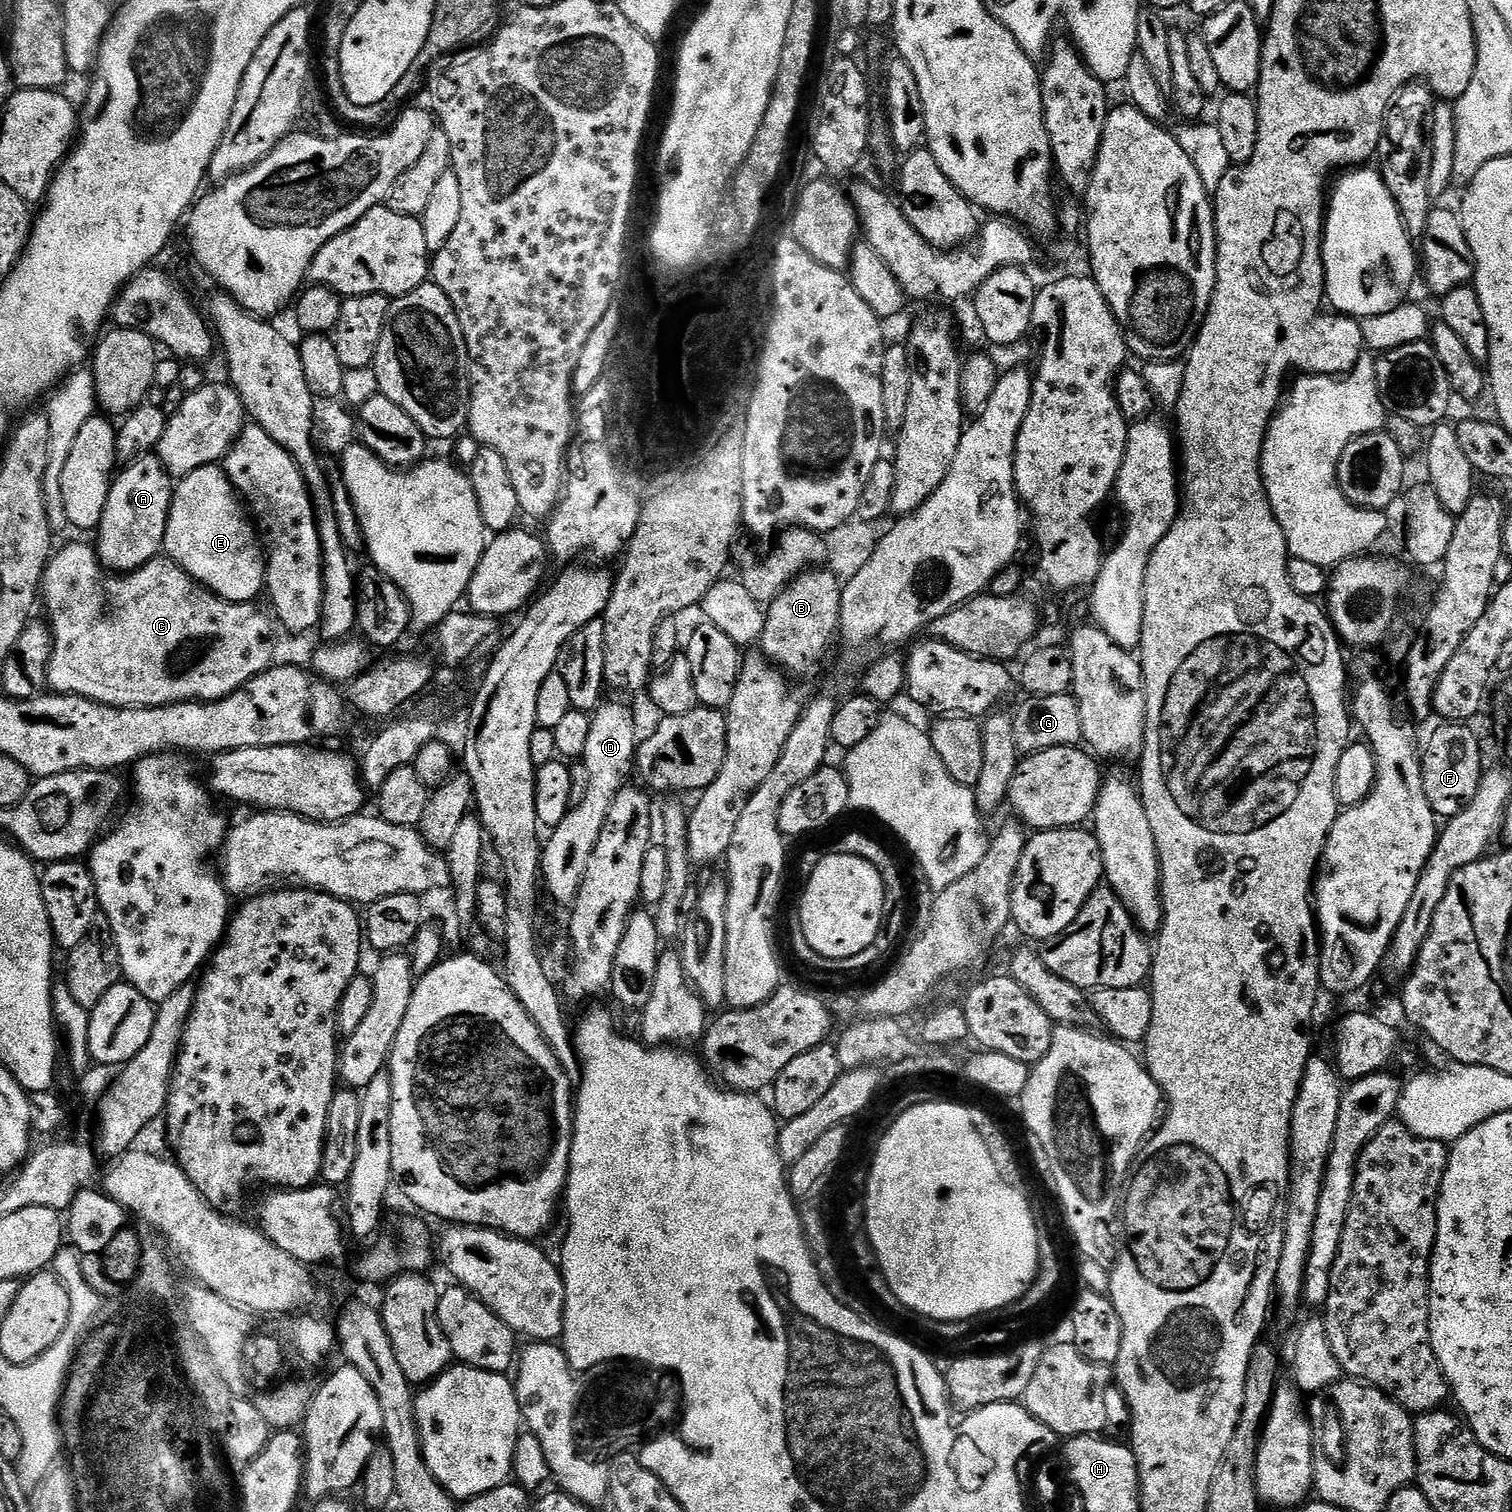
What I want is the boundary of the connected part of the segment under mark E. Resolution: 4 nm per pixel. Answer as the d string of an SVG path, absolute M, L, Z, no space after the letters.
M219 463L207 464L194 470L189 476L184 476L178 480L172 493L172 505L168 511L168 521L166 522L166 534L164 535L163 551L166 553L167 559L173 560L178 567L188 573L197 584L205 587L208 591L213 592L216 596L220 596L224 600L229 600L235 604L250 604L257 598L256 595L265 591L264 582L264 566L266 557L262 551L261 541L258 539L257 529L254 527L253 521L246 515L245 505L242 503L241 497L238 495L232 483L229 482L228 476L224 473L223 467Z

